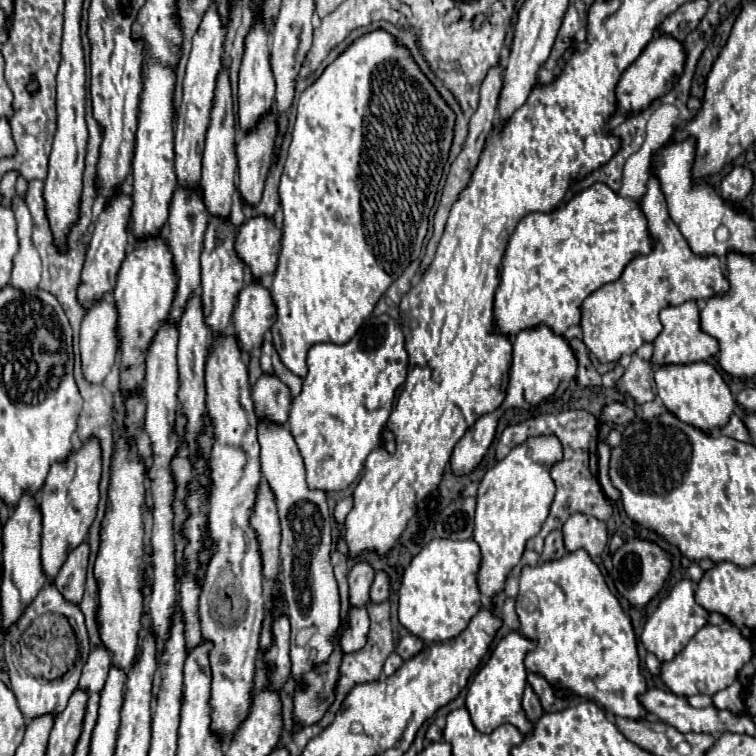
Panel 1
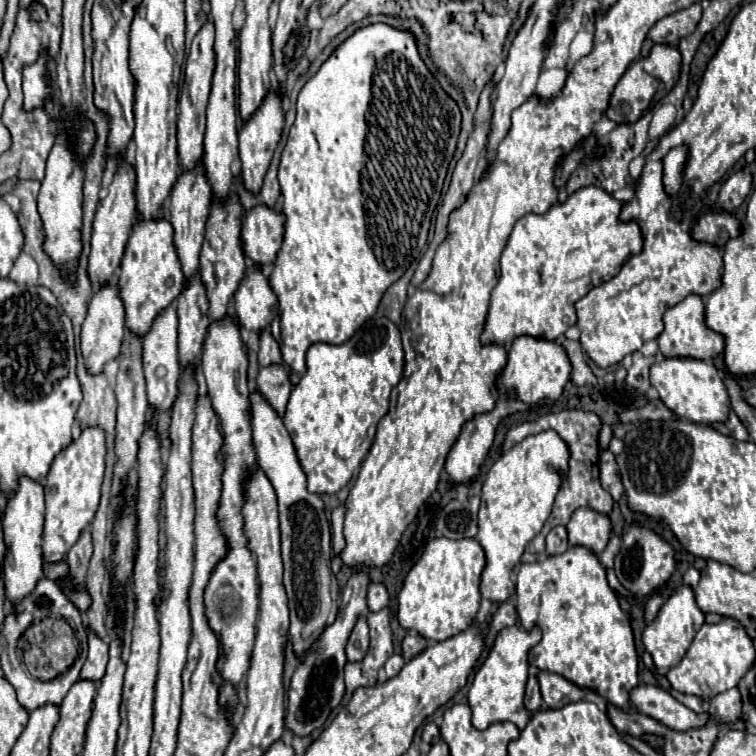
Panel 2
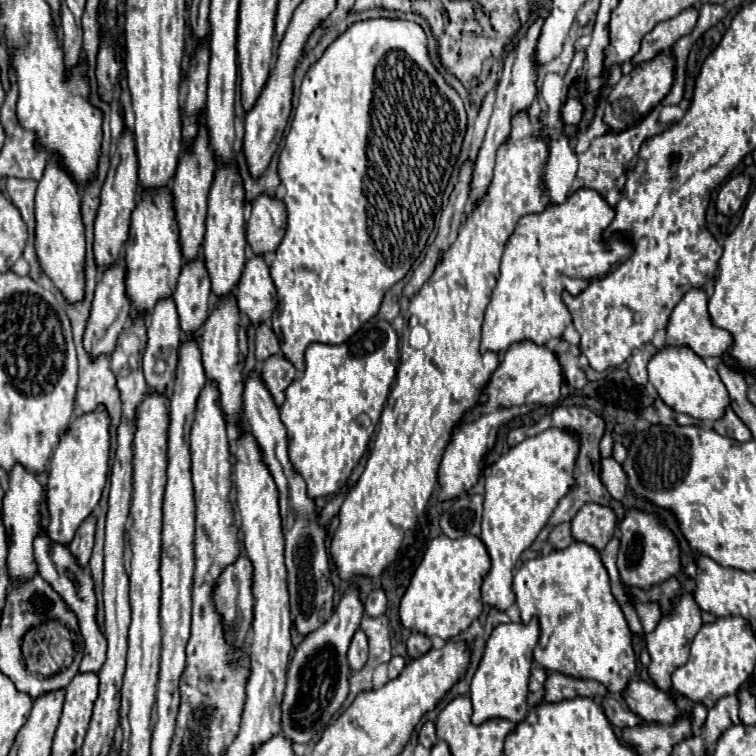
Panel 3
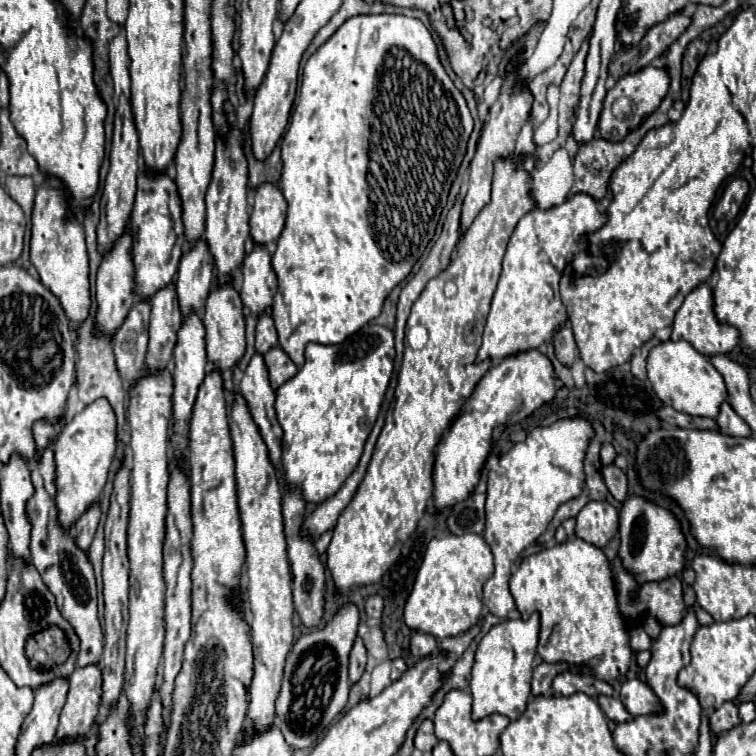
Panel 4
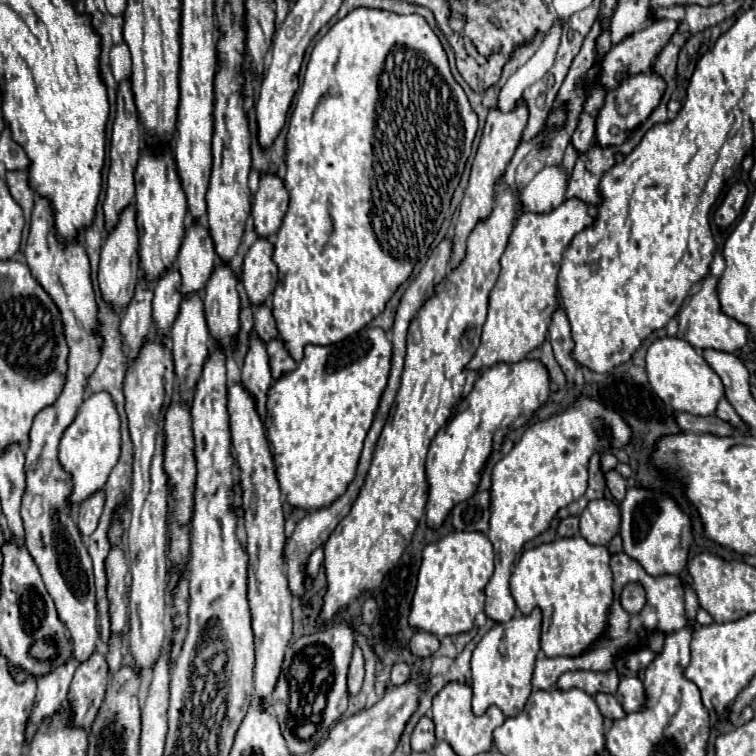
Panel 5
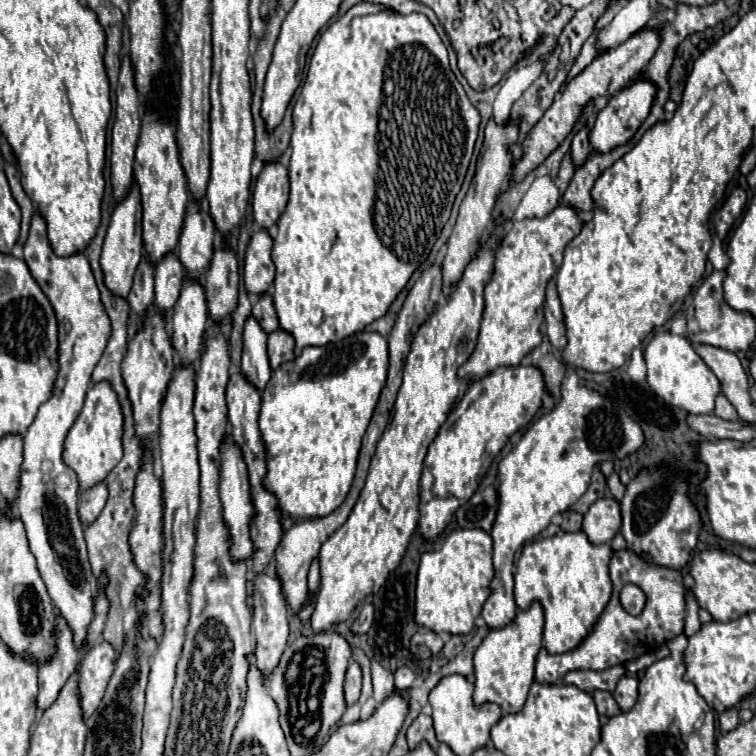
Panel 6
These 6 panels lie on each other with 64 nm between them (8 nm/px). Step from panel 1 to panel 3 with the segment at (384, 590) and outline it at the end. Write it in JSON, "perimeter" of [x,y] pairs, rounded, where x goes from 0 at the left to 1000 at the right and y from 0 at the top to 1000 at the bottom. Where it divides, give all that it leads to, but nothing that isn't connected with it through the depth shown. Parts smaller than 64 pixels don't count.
{"perimeter":[[[492,780],[484,791],[484,812],[489,815],[503,815],[511,807],[511,788],[508,780]]]}

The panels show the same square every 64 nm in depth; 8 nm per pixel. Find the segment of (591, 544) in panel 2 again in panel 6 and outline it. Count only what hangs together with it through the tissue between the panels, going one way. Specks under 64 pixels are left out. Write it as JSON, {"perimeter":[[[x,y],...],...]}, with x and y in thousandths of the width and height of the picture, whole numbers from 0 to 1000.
{"perimeter":[[[812,659],[788,661],[778,677],[772,680],[770,704],[778,709],[783,720],[804,720],[812,706],[820,701],[820,667]]]}

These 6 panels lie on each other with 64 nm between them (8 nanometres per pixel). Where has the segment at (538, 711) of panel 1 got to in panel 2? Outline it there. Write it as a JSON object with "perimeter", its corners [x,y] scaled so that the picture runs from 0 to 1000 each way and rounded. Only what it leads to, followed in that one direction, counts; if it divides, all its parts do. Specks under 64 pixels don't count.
{"perimeter":[[[701,894],[698,897],[698,905],[696,905],[696,921],[693,921],[693,934],[696,939],[704,944],[704,942],[712,942],[717,937],[717,921],[714,921],[714,910],[712,910],[712,902],[709,902],[709,894]]]}

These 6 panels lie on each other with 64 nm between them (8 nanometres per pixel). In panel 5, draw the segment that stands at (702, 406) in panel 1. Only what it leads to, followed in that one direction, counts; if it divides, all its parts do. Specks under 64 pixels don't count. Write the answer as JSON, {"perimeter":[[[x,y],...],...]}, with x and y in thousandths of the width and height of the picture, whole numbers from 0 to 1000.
{"perimeter":[[[870,447],[854,468],[854,492],[857,505],[876,532],[897,545],[910,545],[918,550],[942,550],[947,534],[958,526],[958,508],[952,497],[939,487],[926,466],[921,466],[907,450],[899,447]]]}

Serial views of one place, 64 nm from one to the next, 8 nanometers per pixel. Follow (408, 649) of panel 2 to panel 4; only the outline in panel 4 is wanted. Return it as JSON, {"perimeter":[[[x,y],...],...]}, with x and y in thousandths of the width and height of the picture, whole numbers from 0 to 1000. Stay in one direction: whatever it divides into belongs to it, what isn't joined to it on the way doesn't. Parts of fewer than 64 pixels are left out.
{"perimeter":[[[548,836],[542,844],[542,862],[550,870],[561,870],[569,868],[577,860],[577,844],[561,836]]]}

